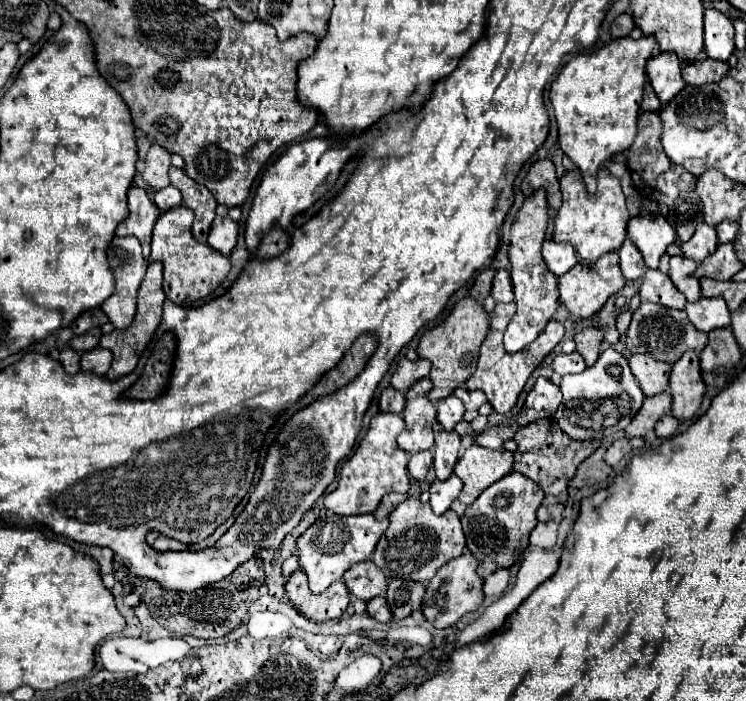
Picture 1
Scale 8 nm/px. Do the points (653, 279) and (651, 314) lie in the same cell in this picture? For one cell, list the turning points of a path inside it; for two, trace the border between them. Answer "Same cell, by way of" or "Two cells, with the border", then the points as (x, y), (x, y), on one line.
Two cells, with the border (642, 302), (651, 302), (663, 305), (663, 307), (685, 310)

